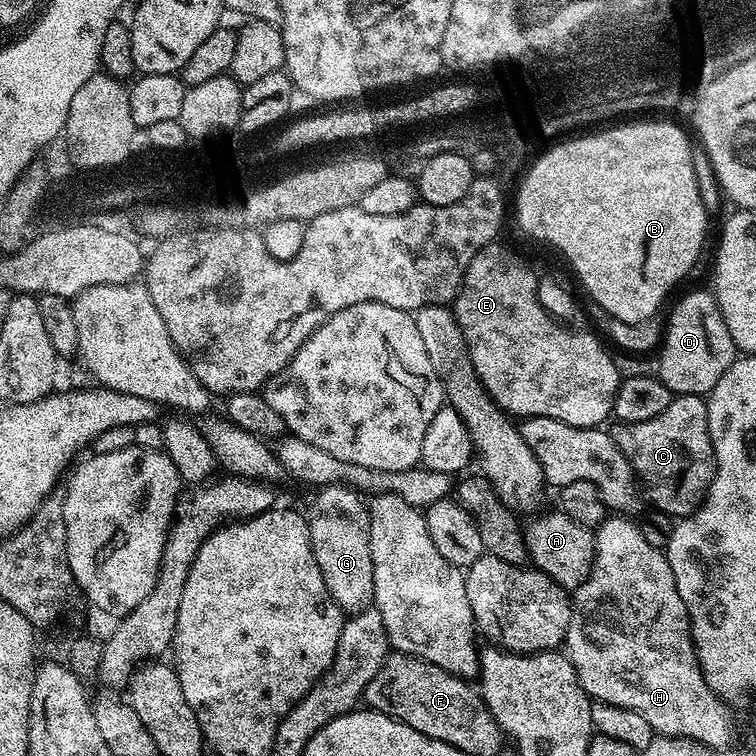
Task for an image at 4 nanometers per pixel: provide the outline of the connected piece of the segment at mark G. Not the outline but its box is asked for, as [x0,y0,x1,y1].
[309,485,374,612]

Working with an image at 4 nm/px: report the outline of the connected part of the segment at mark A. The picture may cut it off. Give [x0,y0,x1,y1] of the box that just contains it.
[524,510,596,590]

